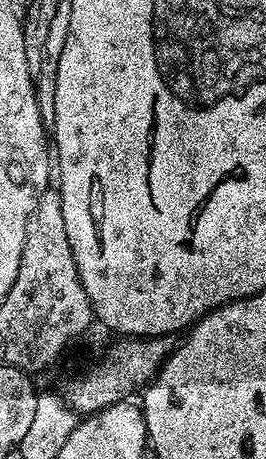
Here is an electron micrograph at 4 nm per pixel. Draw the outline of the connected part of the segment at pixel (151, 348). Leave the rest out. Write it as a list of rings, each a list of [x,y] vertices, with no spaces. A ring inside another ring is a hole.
[[[122,337],[102,355],[99,363],[91,365],[87,371],[79,373],[75,379],[66,383],[64,402],[77,411],[79,416],[94,415],[111,407],[114,403],[122,403],[131,398],[130,394],[141,392],[147,383],[158,375],[158,371],[166,363],[176,343],[170,337]]]

